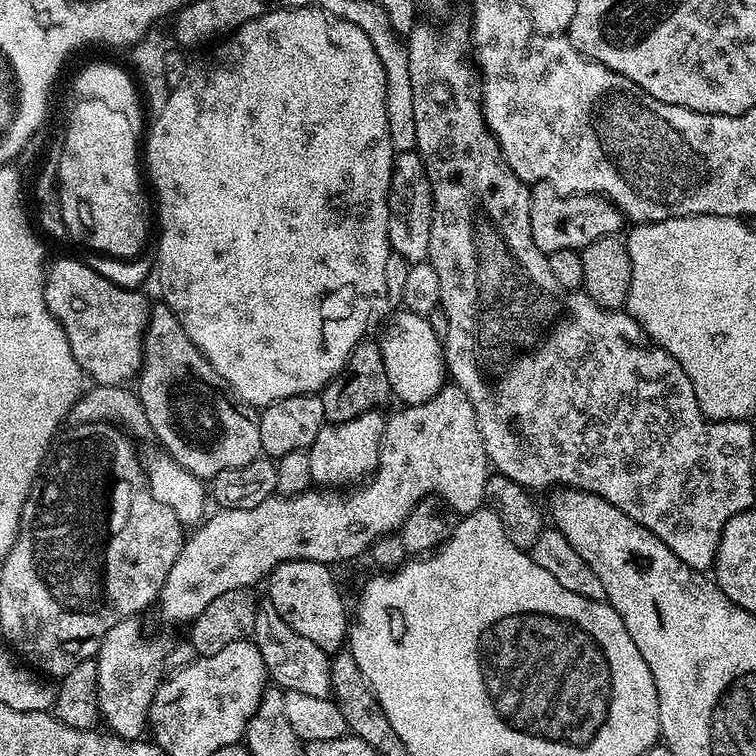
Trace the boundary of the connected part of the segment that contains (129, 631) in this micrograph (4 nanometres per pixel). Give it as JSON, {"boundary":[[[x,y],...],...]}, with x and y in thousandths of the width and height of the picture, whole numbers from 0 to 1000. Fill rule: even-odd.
{"boundary":[[[171,817],[156,823],[132,848],[132,861],[127,864],[127,930],[131,946],[139,952],[142,967],[163,979],[183,979],[196,963],[196,940],[204,929],[204,918],[212,911],[220,894],[220,868],[206,852],[200,852],[185,832],[184,819]]]}

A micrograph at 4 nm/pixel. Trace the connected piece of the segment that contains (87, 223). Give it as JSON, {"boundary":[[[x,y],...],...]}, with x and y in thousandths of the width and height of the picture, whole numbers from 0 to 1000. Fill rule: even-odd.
{"boundary":[[[131,140],[104,143],[93,148],[90,156],[74,231],[90,312],[107,317],[123,335],[184,340],[196,317],[196,280],[190,276],[190,249],[185,245],[188,217],[180,213],[183,196],[173,187],[171,169],[161,156]]]}

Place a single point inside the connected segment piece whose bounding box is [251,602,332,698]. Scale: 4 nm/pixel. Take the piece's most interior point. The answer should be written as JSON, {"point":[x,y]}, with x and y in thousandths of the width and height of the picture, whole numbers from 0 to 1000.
{"point":[388,877]}

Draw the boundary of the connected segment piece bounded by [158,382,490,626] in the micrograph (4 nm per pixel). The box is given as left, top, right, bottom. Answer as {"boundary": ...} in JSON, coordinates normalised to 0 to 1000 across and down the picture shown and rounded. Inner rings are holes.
{"boundary":[[[593,505],[579,516],[579,521],[574,521],[574,526],[528,542],[530,545],[512,552],[508,577],[503,582],[497,623],[475,643],[456,649],[460,651],[456,656],[450,648],[409,648],[396,651],[393,656],[366,653],[329,672],[292,671],[291,677],[282,676],[255,702],[261,704],[245,713],[235,738],[230,738],[230,749],[225,749],[225,759],[220,759],[220,770],[209,790],[213,817],[222,825],[253,827],[262,812],[267,812],[267,807],[283,796],[283,791],[304,786],[304,780],[332,779],[333,772],[343,767],[344,771],[353,769],[356,759],[368,747],[385,741],[409,741],[446,749],[454,741],[466,741],[480,730],[483,734],[500,712],[517,709],[529,700],[542,675],[548,675],[548,669],[557,661],[587,660],[607,680],[631,677],[640,664],[648,615],[622,526],[616,526],[604,508]]]}

